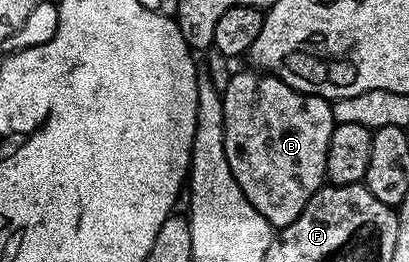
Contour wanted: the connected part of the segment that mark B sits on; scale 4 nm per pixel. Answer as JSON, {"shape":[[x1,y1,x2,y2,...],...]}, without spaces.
{"shape":[[248,69,235,75,223,86,221,98,227,163,230,164,239,188,243,188,243,196,251,200,253,207,274,228,280,228,295,221,299,212,303,212,307,200,311,200,311,196,326,181,327,144,335,125,332,105,330,99,299,92,273,74]]}

